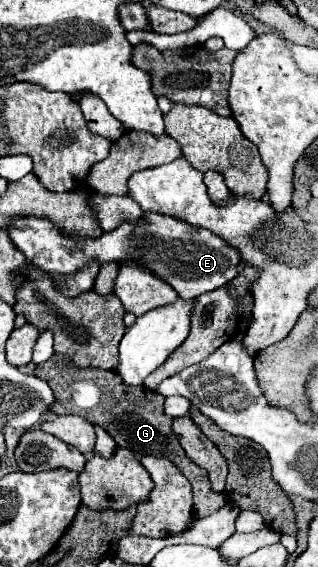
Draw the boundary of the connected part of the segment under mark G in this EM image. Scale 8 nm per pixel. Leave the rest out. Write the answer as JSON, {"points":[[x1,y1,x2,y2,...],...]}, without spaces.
{"points":[[54,354,44,364,38,364,34,368,34,376,48,382,48,386,52,388,52,392,54,392,52,412,54,414,82,416,88,422,102,426,116,440,118,446,130,448,134,454,168,456,170,462,174,462,178,466,178,470,182,470,188,478,188,482,192,484,192,496,196,502,194,514,198,518,208,516,210,512,214,512,216,508,226,504,226,496,212,492,206,472,202,472,202,468,194,466,188,460,188,456,182,452,178,438,172,434,172,428,170,428,172,418,162,414,162,404,164,404,162,394,152,392,144,386,126,386,126,384,122,384,118,372,98,370,98,368,82,370,82,368,74,366,72,360,64,354]]}

